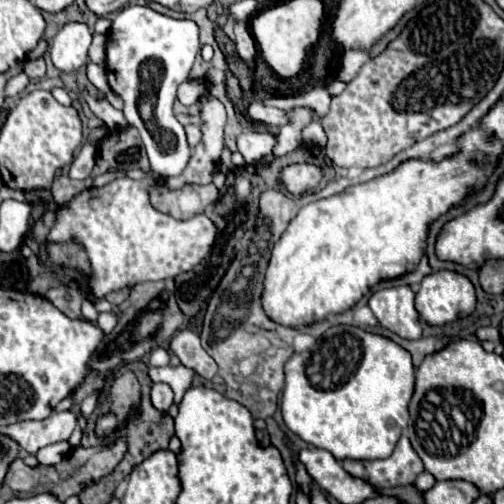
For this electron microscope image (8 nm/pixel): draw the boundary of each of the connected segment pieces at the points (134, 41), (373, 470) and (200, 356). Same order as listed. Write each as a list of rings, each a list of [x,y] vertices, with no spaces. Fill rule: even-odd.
[[[126,6],[122,8],[114,24],[108,32],[108,48],[106,48],[106,74],[108,74],[108,84],[110,88],[124,100],[124,118],[130,126],[138,128],[142,142],[148,152],[148,160],[152,170],[160,178],[168,176],[180,176],[182,170],[186,168],[190,160],[190,144],[186,140],[186,132],[182,124],[178,122],[173,112],[174,100],[176,100],[176,88],[188,80],[188,72],[194,64],[196,54],[200,52],[200,42],[198,42],[198,26],[192,20],[174,20],[170,16],[158,14],[148,6]],[[150,102],[152,104],[152,122],[154,126],[148,126],[142,118],[142,104]]]
[[[406,436],[400,438],[392,456],[384,460],[344,460],[342,466],[352,478],[364,478],[376,490],[392,490],[398,486],[414,484],[416,476],[424,470],[422,460],[414,452]]]
[[[180,330],[170,340],[170,352],[180,358],[180,364],[194,370],[196,376],[204,380],[212,380],[218,372],[216,362],[210,358],[210,354],[202,348],[200,338],[192,330]]]

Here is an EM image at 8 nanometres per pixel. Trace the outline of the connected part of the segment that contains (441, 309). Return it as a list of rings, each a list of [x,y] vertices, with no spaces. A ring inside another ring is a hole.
[[[440,270],[440,272],[428,274],[422,280],[420,290],[416,292],[416,310],[418,310],[420,318],[430,326],[444,326],[444,324],[456,322],[458,318],[466,318],[474,312],[474,308],[476,308],[474,286],[470,284],[470,280],[466,276],[456,274],[456,272]]]

